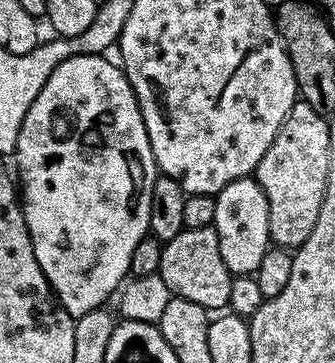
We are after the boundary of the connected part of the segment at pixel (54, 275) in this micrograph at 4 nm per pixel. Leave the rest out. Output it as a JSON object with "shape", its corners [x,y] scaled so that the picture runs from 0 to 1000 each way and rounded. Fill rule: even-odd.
{"shape":[[[313,152],[287,154],[209,154],[131,226],[131,248],[107,259],[107,281],[84,292],[84,314],[72,314],[72,336],[60,347],[54,372],[54,485],[60,499],[60,559],[72,612],[84,623],[84,645],[96,656],[96,689],[107,700],[107,722],[119,722],[119,744],[149,782],[173,835],[206,871],[224,876],[263,865],[275,854],[307,846],[328,813],[349,807],[367,791],[388,747],[394,689],[448,636],[448,592],[454,590],[454,512],[460,496],[478,482],[472,457],[460,446],[454,402],[442,391],[442,358],[430,347],[430,325],[418,314],[418,292],[394,237],[382,226],[376,201],[349,174],[340,176]]]}

